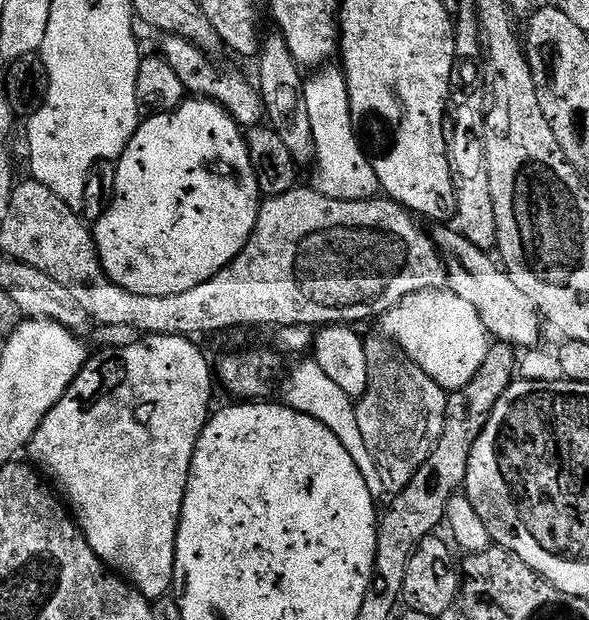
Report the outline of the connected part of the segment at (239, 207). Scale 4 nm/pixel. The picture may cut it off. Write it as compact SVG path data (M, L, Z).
M188 98L172 112L158 112L149 117L149 120L148 117L141 119L140 126L130 138L126 150L120 159L115 161L116 195L108 209L102 214L102 218L95 221L96 249L106 274L118 286L122 286L122 290L130 290L130 294L150 294L151 296L182 294L214 278L214 274L222 271L246 246L260 213L262 203L260 177L256 174L256 167L252 165L252 159L248 153L248 142L241 125L237 124L236 119L221 104L215 104L212 100L203 98Z

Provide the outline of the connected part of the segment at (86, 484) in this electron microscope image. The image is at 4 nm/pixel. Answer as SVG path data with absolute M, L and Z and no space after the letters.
M144 336L109 360L93 355L64 397L46 414L26 449L27 459L66 501L90 550L150 602L169 595L176 582L176 535L182 502L194 450L213 407L214 368L196 344L186 336Z

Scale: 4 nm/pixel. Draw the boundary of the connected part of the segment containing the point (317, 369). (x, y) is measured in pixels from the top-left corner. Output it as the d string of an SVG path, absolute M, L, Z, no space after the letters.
M304 358L300 365L293 370L283 381L284 396L283 403L288 407L322 422L346 446L346 451L350 453L350 458L354 458L354 466L362 470L362 478L366 478L366 486L372 491L372 495L380 498L385 495L382 474L378 474L378 466L374 466L374 458L370 458L370 450L366 450L366 441L362 438L362 430L358 430L358 414L356 413L356 404L353 397L346 394L346 390L341 390L334 381L327 375L322 366L318 366L315 358Z

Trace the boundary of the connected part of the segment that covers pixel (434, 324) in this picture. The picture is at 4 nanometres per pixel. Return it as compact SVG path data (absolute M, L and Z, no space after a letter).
M428 288L407 295L400 304L384 312L378 324L385 339L399 345L416 365L448 392L473 380L490 347L490 333L480 312L448 288Z

